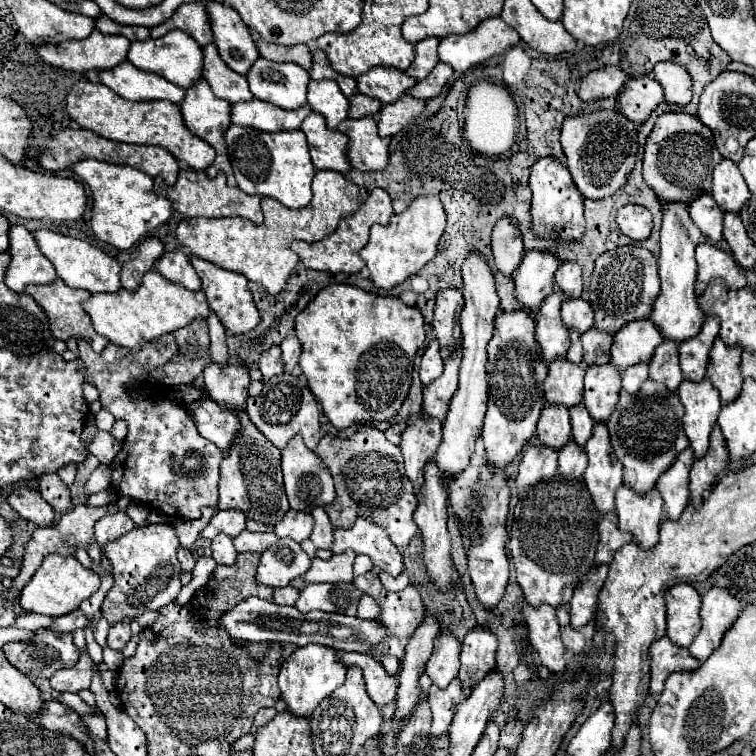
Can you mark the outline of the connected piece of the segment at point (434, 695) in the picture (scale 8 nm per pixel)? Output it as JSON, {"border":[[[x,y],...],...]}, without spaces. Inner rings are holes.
{"border":[[[454,679],[446,689],[438,689],[436,685],[428,691],[428,703],[432,709],[432,735],[442,735],[448,731],[448,725],[452,723],[454,709],[460,701],[466,699],[466,693],[462,685],[458,685],[458,679]]]}

